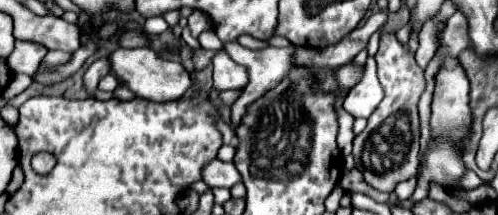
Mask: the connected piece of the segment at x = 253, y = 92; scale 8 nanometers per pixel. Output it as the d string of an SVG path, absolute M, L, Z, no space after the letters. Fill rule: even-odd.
M239 42L225 44L225 52L241 66L249 70L249 84L243 88L241 98L231 108L231 128L235 130L235 122L243 118L247 106L255 102L255 98L261 98L263 92L271 90L271 86L277 86L283 76L295 66L291 54L291 48L265 48L265 50L249 50L243 48Z

